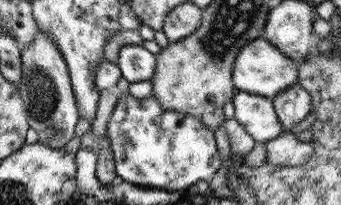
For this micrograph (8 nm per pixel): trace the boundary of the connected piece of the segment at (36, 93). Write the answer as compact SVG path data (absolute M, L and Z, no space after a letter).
M37 28L33 40L20 48L21 83L17 88L27 114L27 125L35 130L38 143L57 149L74 137L79 114L71 89L66 63L53 40Z

